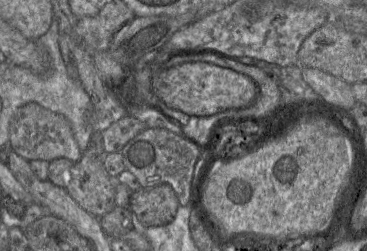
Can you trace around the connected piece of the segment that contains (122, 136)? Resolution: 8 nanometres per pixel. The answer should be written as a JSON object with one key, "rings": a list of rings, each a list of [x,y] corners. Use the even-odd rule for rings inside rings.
{"rings":[[[127,114],[101,132],[104,151],[107,154],[121,152],[130,140],[146,128],[143,122]]]}

